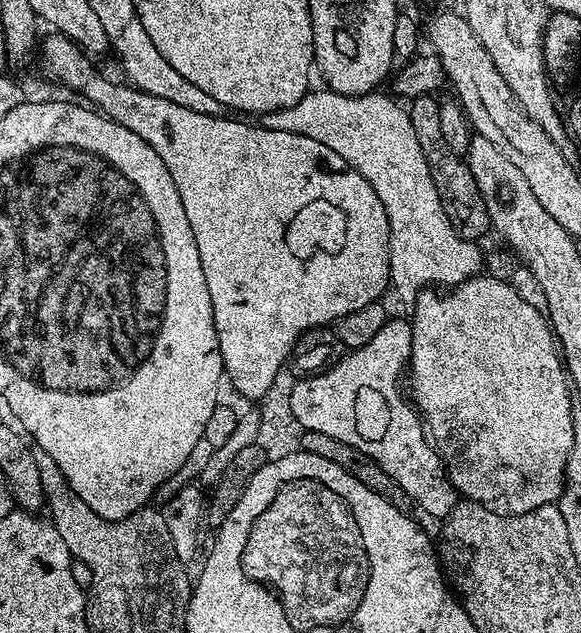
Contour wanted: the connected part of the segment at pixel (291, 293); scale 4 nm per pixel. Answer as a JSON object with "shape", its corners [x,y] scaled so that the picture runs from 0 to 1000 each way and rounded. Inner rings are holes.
{"shape":[[[86,54],[79,71],[72,76],[72,88],[79,93],[77,118],[88,128],[120,139],[150,166],[160,167],[193,193],[207,193],[207,199],[220,199],[227,212],[241,212],[269,243],[275,243],[275,256],[289,262],[289,275],[296,275],[296,288],[303,288],[303,306],[310,306],[310,319],[317,319],[317,338],[324,338],[324,357],[330,357],[330,376],[337,376],[337,397],[344,401],[344,427],[351,427],[351,445],[358,449],[358,471],[365,474],[365,502],[372,515],[372,534],[382,561],[382,585],[392,607],[398,607],[417,626],[425,626],[435,635],[451,630],[468,608],[468,600],[478,586],[494,580],[499,555],[506,542],[534,518],[559,518],[590,506],[613,490],[627,490],[627,483],[652,479],[657,466],[668,461],[671,445],[671,390],[668,376],[668,338],[647,313],[647,300],[633,294],[633,288],[578,237],[565,237],[551,224],[534,224],[523,212],[496,212],[489,205],[461,205],[442,194],[422,196],[422,188],[389,190],[370,186],[358,180],[337,180],[337,174],[317,174],[317,167],[303,167],[303,161],[289,161],[289,155],[269,155],[231,137],[222,130],[194,133],[182,120],[174,120],[162,109],[153,87],[143,82],[127,65],[105,54]]]}

